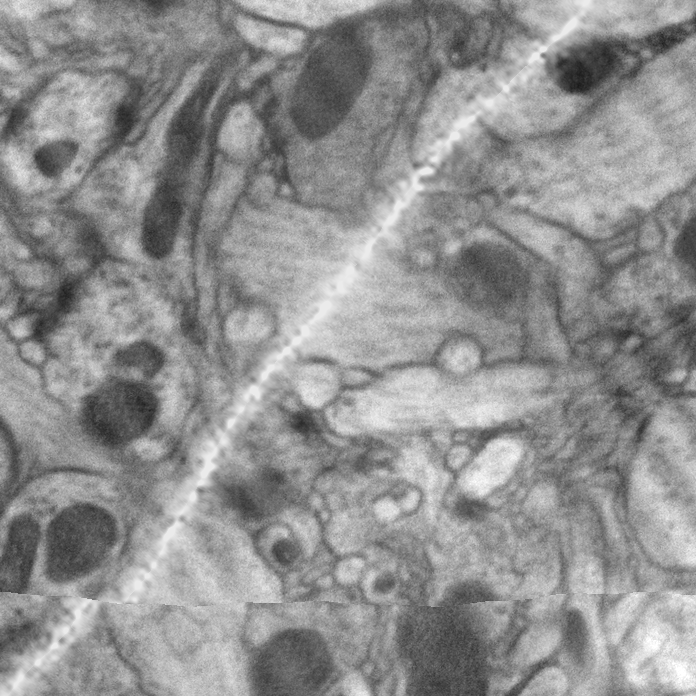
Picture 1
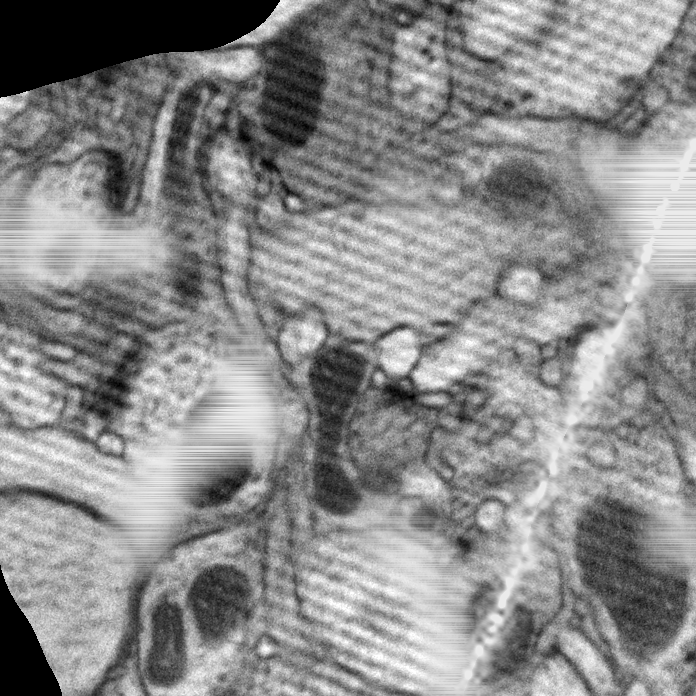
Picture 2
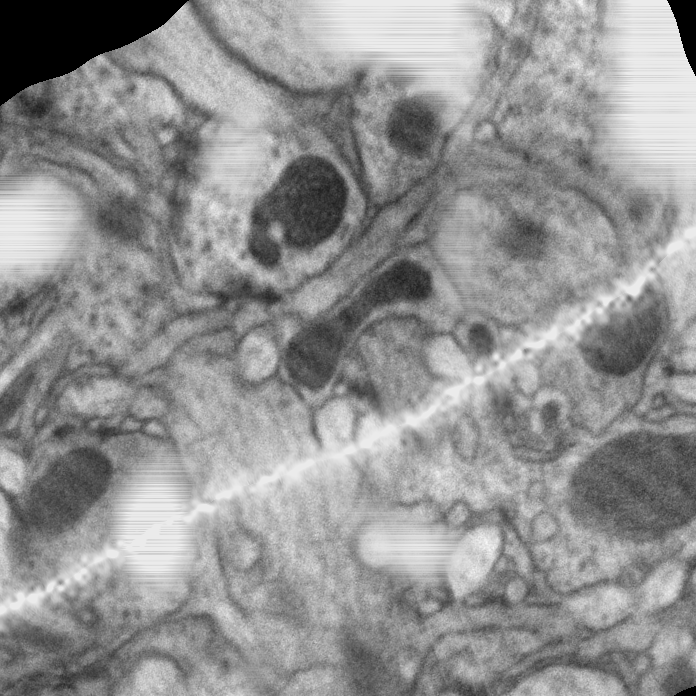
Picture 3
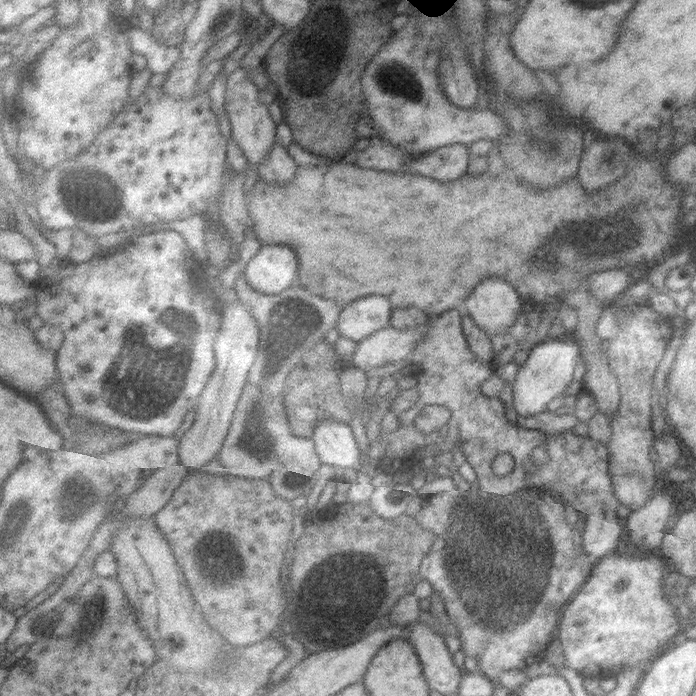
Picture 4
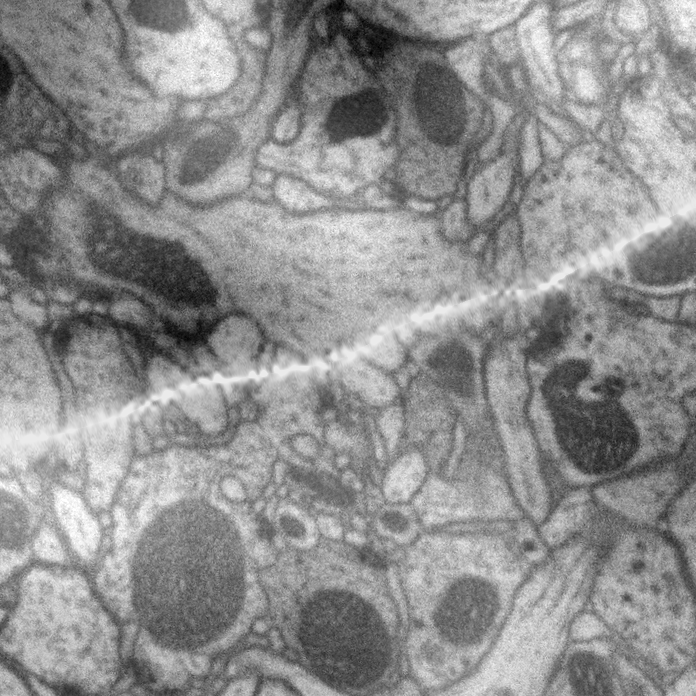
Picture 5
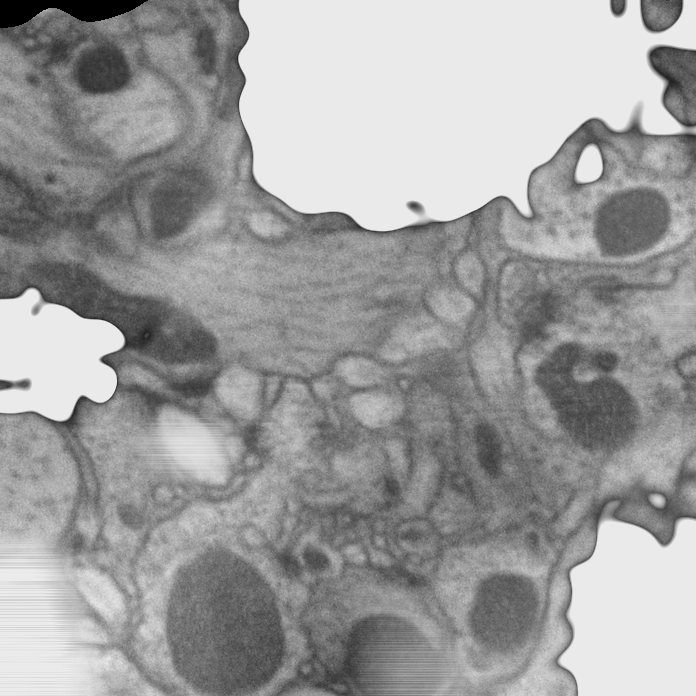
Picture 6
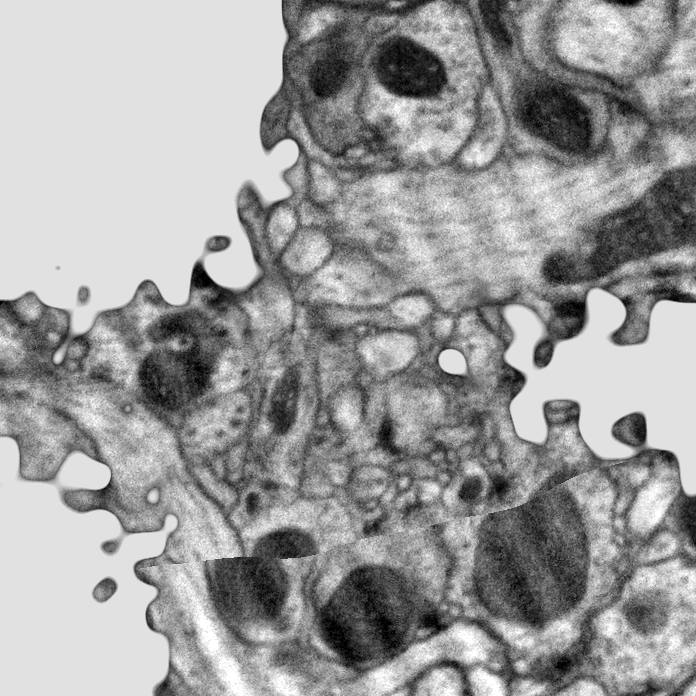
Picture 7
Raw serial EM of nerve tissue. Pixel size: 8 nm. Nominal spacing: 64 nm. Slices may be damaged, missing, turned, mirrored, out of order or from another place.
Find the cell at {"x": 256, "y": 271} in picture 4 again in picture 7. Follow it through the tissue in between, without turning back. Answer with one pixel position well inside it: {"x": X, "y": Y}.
{"x": 310, "y": 246}

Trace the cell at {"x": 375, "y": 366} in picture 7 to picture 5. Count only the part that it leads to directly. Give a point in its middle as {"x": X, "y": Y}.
{"x": 375, "y": 387}

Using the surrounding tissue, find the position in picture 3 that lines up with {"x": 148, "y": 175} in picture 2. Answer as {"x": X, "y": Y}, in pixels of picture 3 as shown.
{"x": 40, "y": 329}

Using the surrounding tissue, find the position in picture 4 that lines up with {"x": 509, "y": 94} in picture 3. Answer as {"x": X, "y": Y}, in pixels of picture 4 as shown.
{"x": 82, "y": 599}

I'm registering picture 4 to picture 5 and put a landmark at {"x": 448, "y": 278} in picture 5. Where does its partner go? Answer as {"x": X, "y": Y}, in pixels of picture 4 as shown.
{"x": 291, "y": 228}

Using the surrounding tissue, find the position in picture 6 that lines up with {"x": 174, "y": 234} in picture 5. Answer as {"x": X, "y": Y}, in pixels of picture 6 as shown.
{"x": 160, "y": 289}

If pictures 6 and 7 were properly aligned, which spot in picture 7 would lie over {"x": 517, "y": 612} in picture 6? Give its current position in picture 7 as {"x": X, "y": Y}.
{"x": 239, "y": 579}

